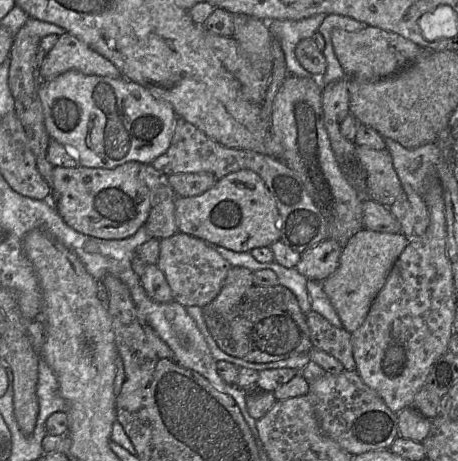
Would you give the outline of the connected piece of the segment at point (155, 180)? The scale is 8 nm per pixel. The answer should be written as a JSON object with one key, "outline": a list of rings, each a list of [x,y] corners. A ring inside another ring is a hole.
{"outline":[[[143,164],[139,170],[140,179],[149,190],[150,212],[144,225],[151,238],[163,239],[176,234],[174,192],[166,176],[150,164]]]}

